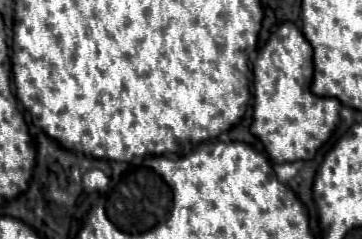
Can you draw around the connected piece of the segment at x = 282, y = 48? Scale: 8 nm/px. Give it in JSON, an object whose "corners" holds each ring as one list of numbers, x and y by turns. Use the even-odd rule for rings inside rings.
{"corners":[[283,23,258,51,253,65,255,107,251,131,263,141,273,163,313,159,317,149,331,137,339,121,339,99,317,97,311,91,313,49,301,29]]}

